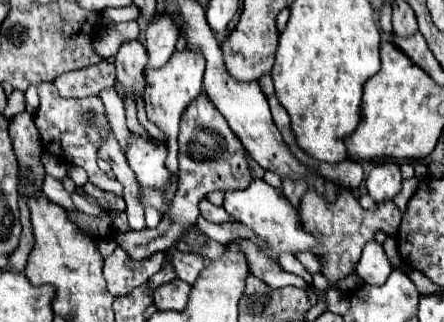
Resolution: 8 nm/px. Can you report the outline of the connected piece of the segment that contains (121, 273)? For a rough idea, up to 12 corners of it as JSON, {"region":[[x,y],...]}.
{"region":[[122,248],[104,260],[110,294],[126,296],[162,270],[164,252],[132,262]]}

